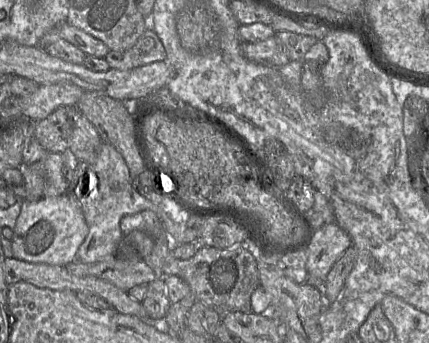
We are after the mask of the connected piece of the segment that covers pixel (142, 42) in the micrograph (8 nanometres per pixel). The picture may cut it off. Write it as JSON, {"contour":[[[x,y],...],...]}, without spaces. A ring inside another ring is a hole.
{"contour":[[[146,29],[137,42],[125,51],[110,50],[105,56],[110,68],[129,70],[166,59],[165,48],[152,29]]]}

